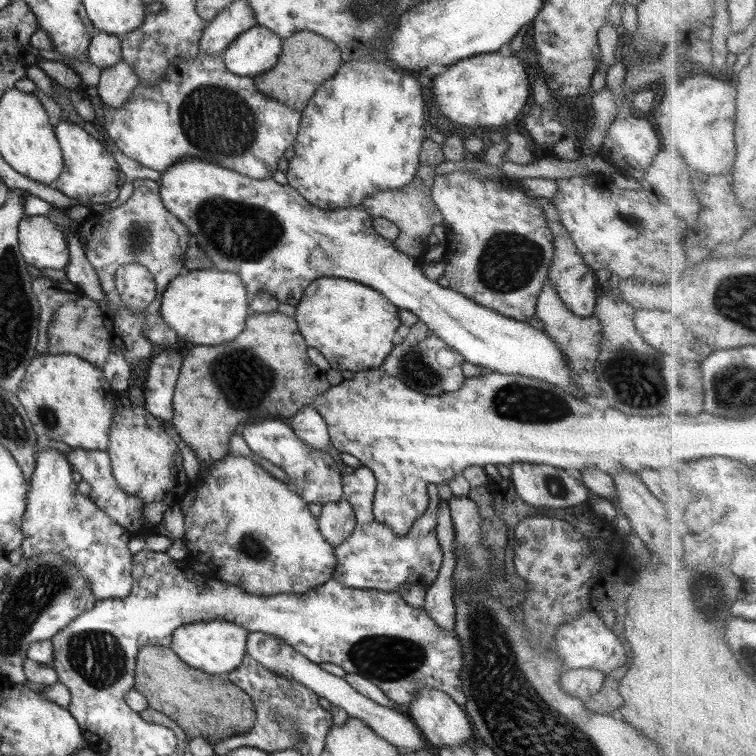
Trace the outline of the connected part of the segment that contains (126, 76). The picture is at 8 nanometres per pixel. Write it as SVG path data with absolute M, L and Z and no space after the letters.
M124 60L100 72L100 80L96 85L98 96L102 99L108 109L122 107L124 101L130 99L132 91L137 88L138 75L134 73L132 65Z

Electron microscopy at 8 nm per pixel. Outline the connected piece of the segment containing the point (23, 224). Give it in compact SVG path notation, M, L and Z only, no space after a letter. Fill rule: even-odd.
M24 216L18 226L18 242L27 264L62 271L68 267L70 252L65 233L47 216Z

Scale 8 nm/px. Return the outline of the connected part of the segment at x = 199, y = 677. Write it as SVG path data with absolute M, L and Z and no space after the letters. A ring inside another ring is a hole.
M140 647L136 655L133 690L147 699L149 708L176 722L188 740L201 737L213 748L228 738L247 734L256 721L255 707L247 692L218 674L191 668L170 647Z

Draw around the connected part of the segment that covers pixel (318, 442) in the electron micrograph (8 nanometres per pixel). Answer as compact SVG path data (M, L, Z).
M306 405L286 420L304 443L322 451L333 451L328 425L316 408Z

